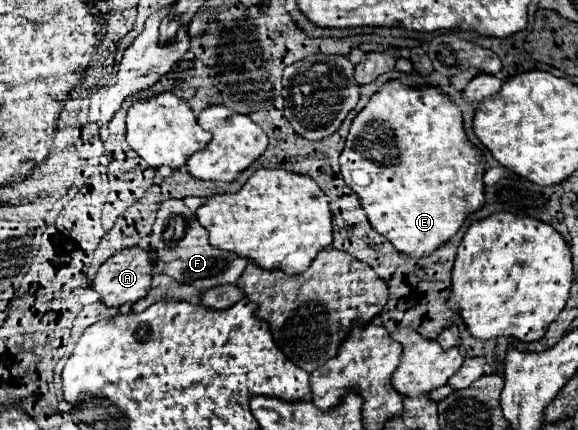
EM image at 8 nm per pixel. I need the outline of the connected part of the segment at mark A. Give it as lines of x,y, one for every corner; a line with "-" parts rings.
142,246
122,248
118,254
110,256
98,268
92,288
100,294
100,300
106,306
122,306
124,302
136,302
136,300
144,298
148,294
148,290
150,290
154,258
156,258
156,252
152,248
142,248

